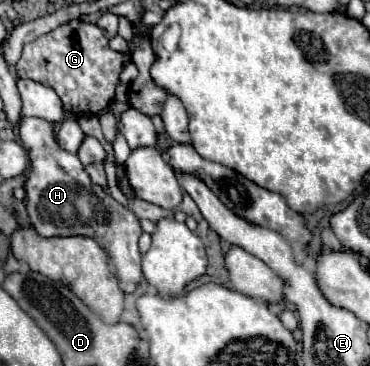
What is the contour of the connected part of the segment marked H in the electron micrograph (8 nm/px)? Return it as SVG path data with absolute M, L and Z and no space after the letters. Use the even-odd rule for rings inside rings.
M23 117L19 125L23 147L31 159L27 179L27 215L33 227L43 237L85 235L95 239L109 255L111 271L121 281L125 293L133 293L141 281L141 251L137 241L141 237L139 219L133 211L119 205L99 185L91 183L77 155L63 151L55 137L53 125L39 117Z

